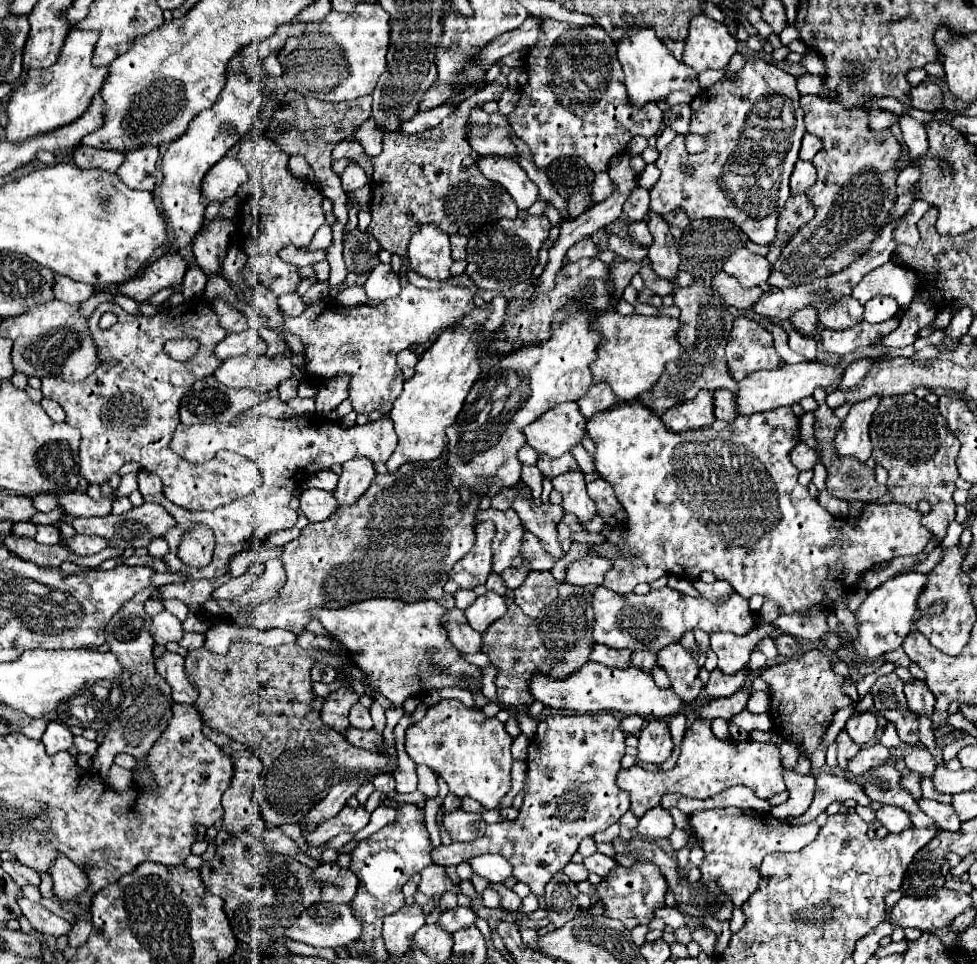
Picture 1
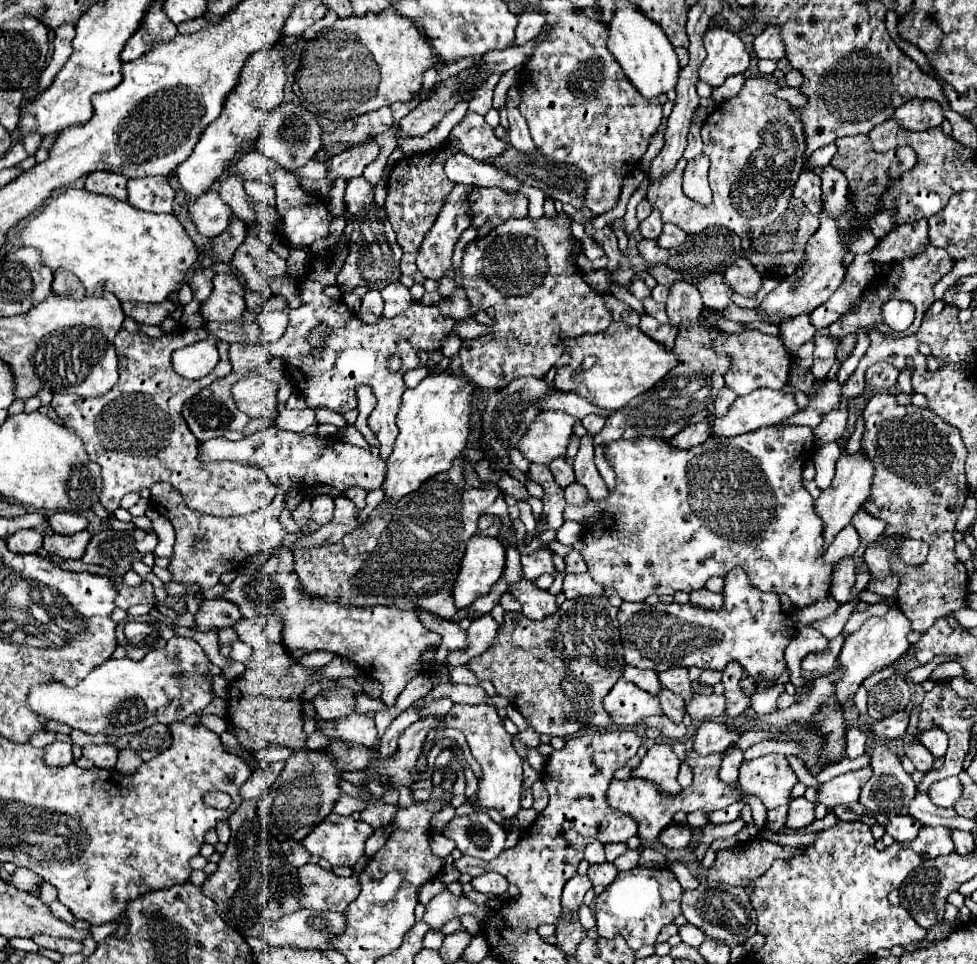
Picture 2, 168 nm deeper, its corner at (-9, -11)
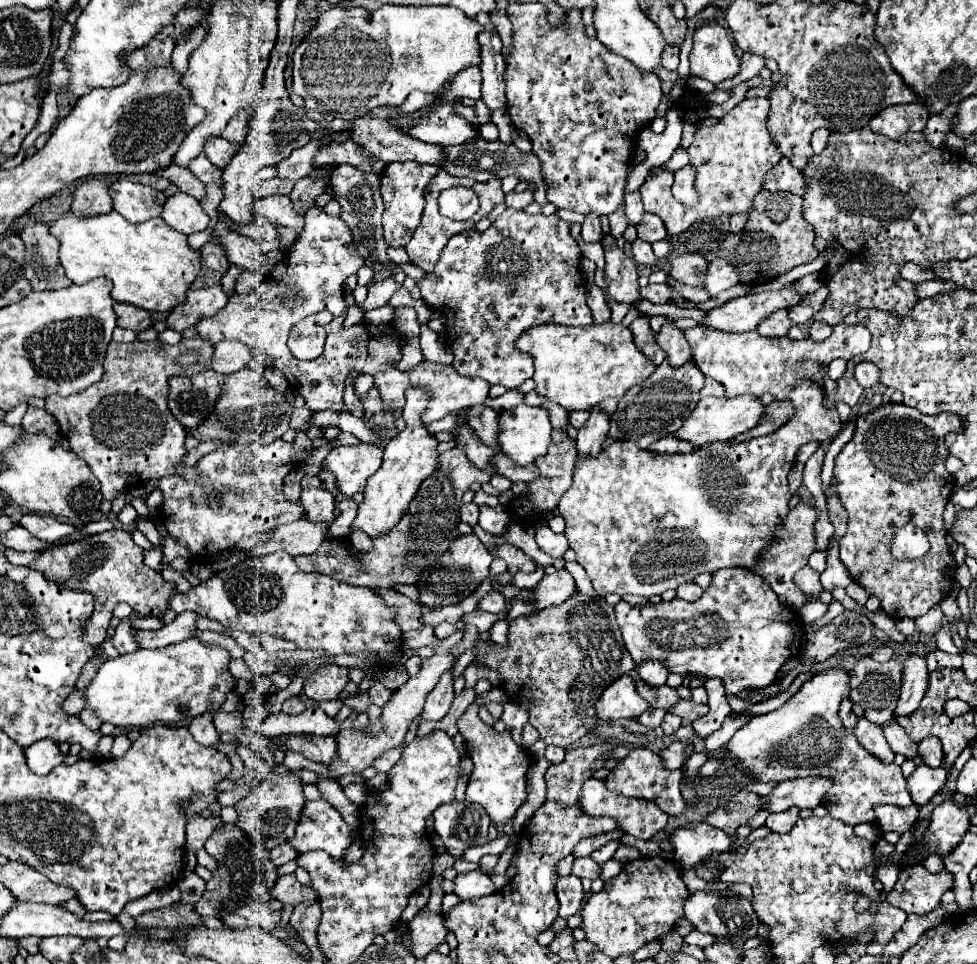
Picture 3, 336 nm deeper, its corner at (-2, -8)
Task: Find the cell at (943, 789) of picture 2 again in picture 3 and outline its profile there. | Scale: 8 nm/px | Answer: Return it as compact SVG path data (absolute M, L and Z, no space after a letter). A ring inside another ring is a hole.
M919 764L917 770L907 778L907 790L911 790L911 798L915 798L917 806L927 804L947 782L945 768L929 768Z

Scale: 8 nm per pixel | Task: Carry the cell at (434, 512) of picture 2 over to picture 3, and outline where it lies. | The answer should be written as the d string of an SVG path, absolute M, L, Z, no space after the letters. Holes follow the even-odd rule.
M451 448L439 454L439 470L431 474L419 488L417 496L411 500L407 512L401 516L395 528L387 534L375 536L373 548L369 552L355 552L349 544L343 546L343 538L327 538L315 554L295 556L295 564L301 572L319 572L329 574L341 582L353 586L367 586L371 590L379 588L395 588L397 584L413 584L413 572L423 572L429 564L435 564L447 550L451 540L459 536L457 524L459 510L463 506L463 494L471 488L471 484L489 482L489 474L477 470L467 454L461 448Z

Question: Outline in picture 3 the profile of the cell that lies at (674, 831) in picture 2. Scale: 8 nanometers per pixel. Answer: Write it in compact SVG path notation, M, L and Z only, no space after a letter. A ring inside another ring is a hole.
M707 822L679 826L669 832L669 840L675 850L673 858L685 870L693 868L697 862L709 858L711 854L735 850L731 838L723 830L719 830Z

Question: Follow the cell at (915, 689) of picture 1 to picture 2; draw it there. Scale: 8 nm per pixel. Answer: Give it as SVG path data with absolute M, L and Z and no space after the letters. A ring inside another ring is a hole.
M934 727L930 731L924 731L920 735L920 743L934 755L934 757L944 757L946 755L946 745L948 745L948 737L940 727Z

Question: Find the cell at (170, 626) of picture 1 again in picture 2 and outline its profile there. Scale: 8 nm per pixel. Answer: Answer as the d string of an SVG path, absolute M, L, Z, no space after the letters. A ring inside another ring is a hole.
M172 637L164 649L150 651L142 661L132 661L128 657L108 659L74 689L62 683L34 685L28 705L46 719L66 723L84 733L104 731L116 737L134 735L154 723L170 725L174 721L184 721L210 705L216 693L212 691L208 667L210 661L194 639Z

